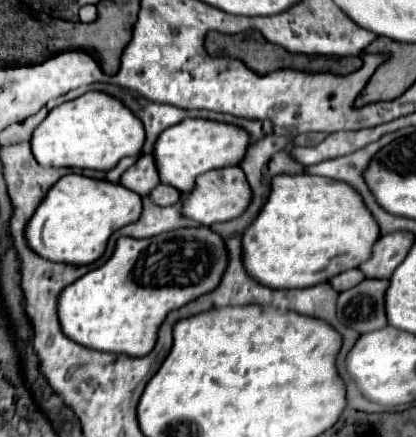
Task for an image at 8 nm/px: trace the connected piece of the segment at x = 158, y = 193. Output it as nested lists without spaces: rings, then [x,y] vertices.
[[[161,184],[161,186],[155,186],[155,190],[151,190],[151,198],[159,206],[171,206],[181,198],[181,194],[177,190],[173,190],[173,186]]]

